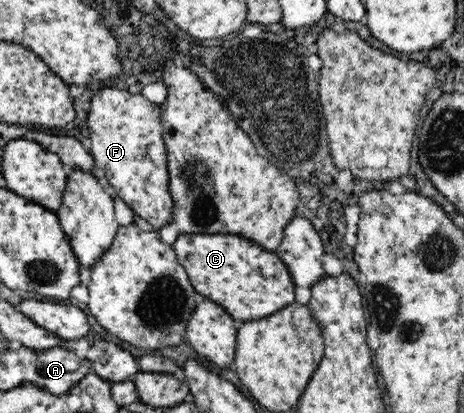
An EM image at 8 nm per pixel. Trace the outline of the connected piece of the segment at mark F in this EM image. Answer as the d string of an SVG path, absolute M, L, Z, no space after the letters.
M103 88L92 97L89 108L88 152L94 158L96 171L104 174L115 193L136 216L145 219L157 231L166 227L173 221L174 204L169 190L161 107L147 101L141 94Z

